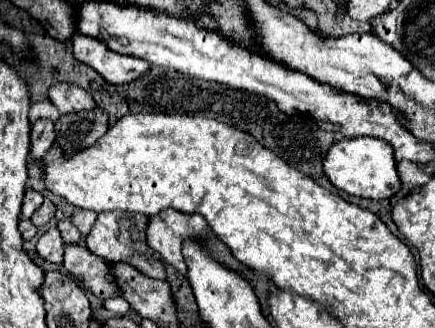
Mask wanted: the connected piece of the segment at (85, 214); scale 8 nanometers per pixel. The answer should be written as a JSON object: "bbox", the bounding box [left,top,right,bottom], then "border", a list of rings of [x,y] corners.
{"bbox":[71,210,97,246],"border":[[[77,210],[75,214],[73,214],[73,218],[71,218],[71,222],[79,228],[79,232],[81,232],[81,246],[85,246],[85,234],[89,234],[89,230],[93,228],[93,224],[95,224],[95,220],[97,220],[97,212],[89,212],[89,210]]]}

